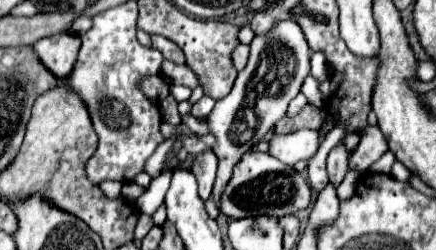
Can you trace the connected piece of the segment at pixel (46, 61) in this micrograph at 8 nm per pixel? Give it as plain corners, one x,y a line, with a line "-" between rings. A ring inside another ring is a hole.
56,34
50,38
42,38
32,46
38,60
50,70
58,80
66,78
74,68
80,50
80,38
68,34

